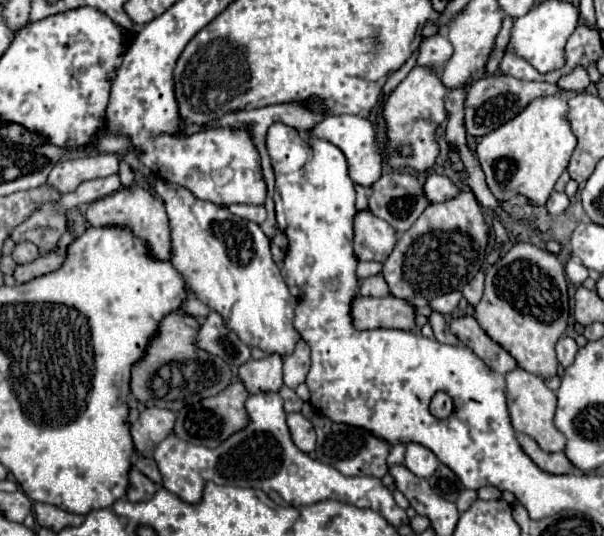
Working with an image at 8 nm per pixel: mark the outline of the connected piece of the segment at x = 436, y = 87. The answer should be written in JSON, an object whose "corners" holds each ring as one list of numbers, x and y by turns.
{"corners":[[415,66,407,74,407,78,391,92,383,108,389,136,389,148,383,150,383,156,391,168,419,174,433,166,439,154,439,146,435,142,435,128,447,118,447,112,443,108,445,94,447,88,441,82,439,74,425,66]]}

